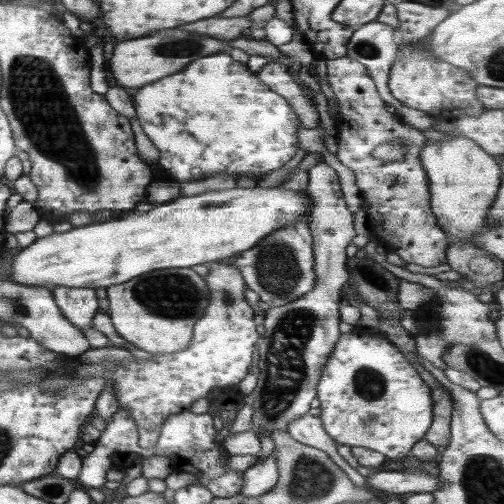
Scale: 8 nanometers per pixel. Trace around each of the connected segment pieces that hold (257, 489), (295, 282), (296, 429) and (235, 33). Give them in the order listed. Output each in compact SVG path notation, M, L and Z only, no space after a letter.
M274 450L266 459L258 460L256 464L242 472L240 494L244 494L246 498L256 498L256 496L266 494L274 488L278 477L276 450Z
M306 213L298 222L274 230L272 234L264 236L256 246L250 250L238 253L234 267L240 270L246 286L254 290L262 302L269 308L283 307L293 300L312 291L316 285L316 276L313 272L314 250L313 238L309 228L310 214Z
M309 412L292 422L288 422L288 434L308 446L319 448L329 454L332 462L336 463L348 476L348 478L358 487L364 487L366 477L362 476L358 470L352 468L337 451L338 443L324 430L320 417L312 416Z
M248 15L241 16L240 18L208 18L208 20L200 20L196 24L182 26L184 30L208 34L218 39L226 39L228 42L240 37L242 30L251 27L252 19Z

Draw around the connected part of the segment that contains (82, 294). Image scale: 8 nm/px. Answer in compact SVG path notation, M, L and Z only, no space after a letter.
M56 285L51 292L62 316L83 331L92 328L92 320L100 312L94 290L92 287Z

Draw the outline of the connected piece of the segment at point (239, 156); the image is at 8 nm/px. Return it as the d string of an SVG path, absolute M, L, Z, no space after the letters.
M228 52L194 60L182 72L168 76L168 80L162 78L140 87L134 102L140 126L160 151L158 164L179 183L206 179L214 172L250 172L259 179L284 167L299 150L298 130L301 124L296 111L280 93L264 85L247 63L235 61Z

